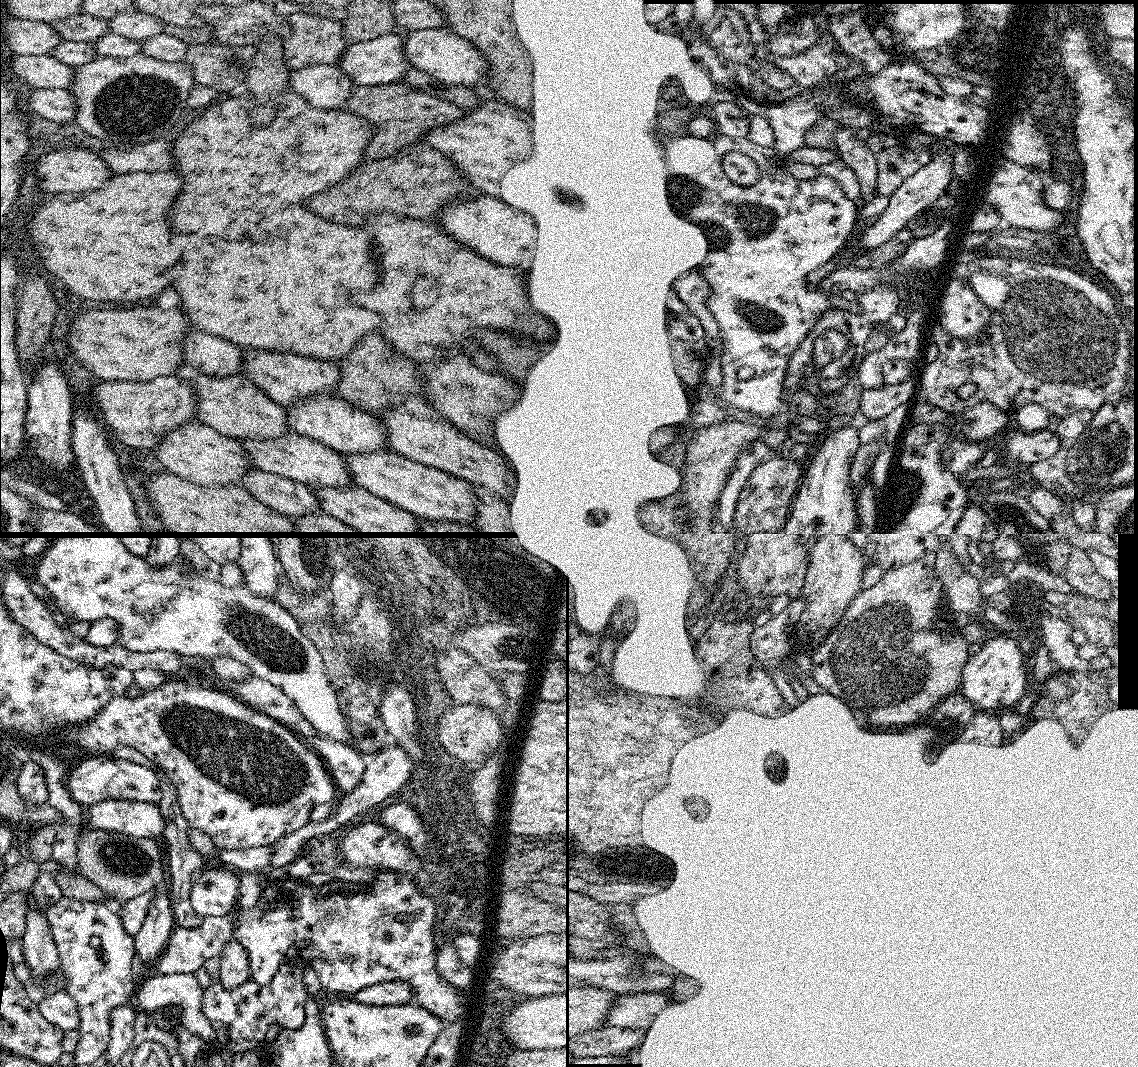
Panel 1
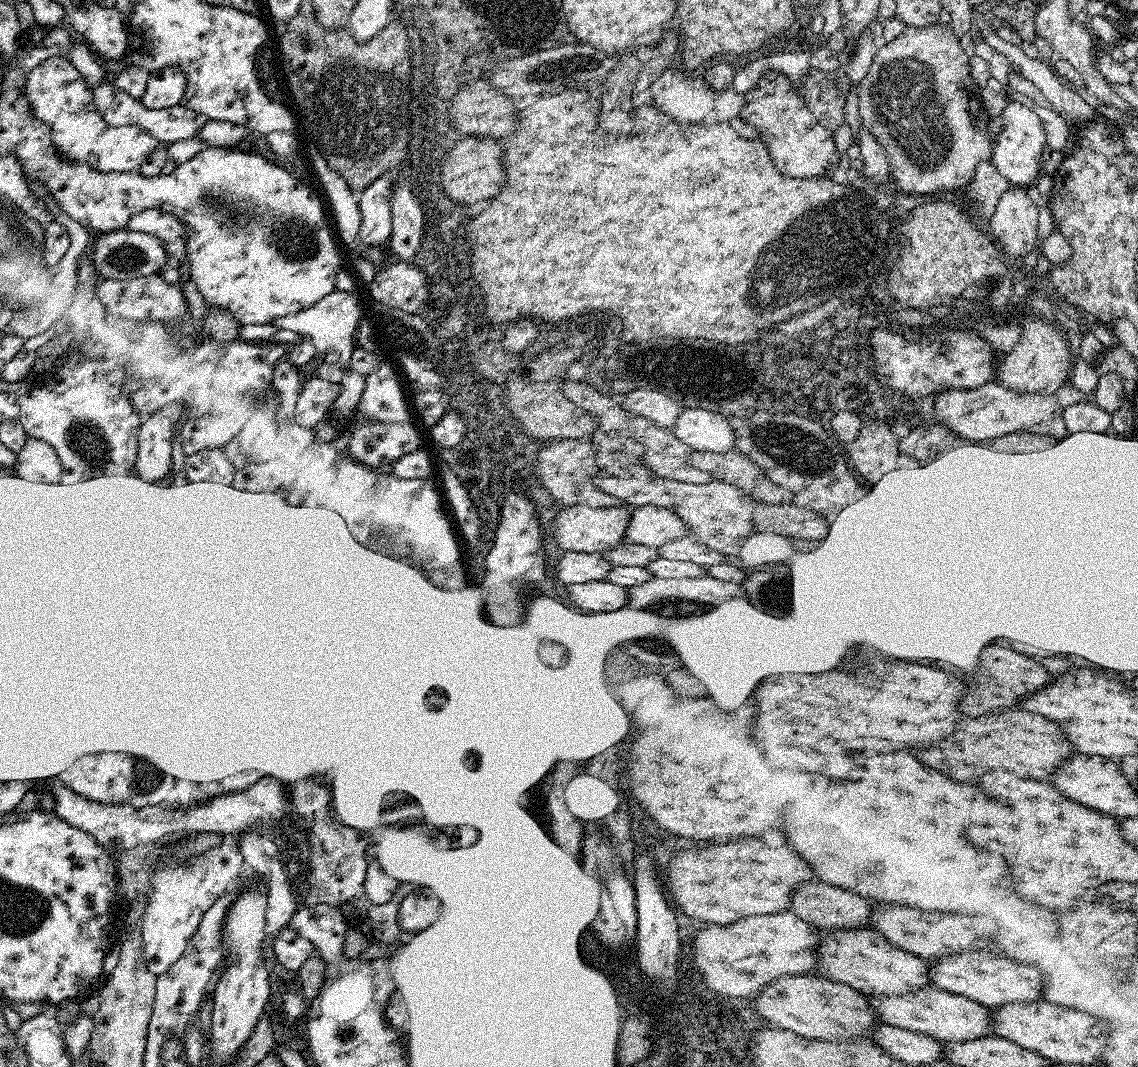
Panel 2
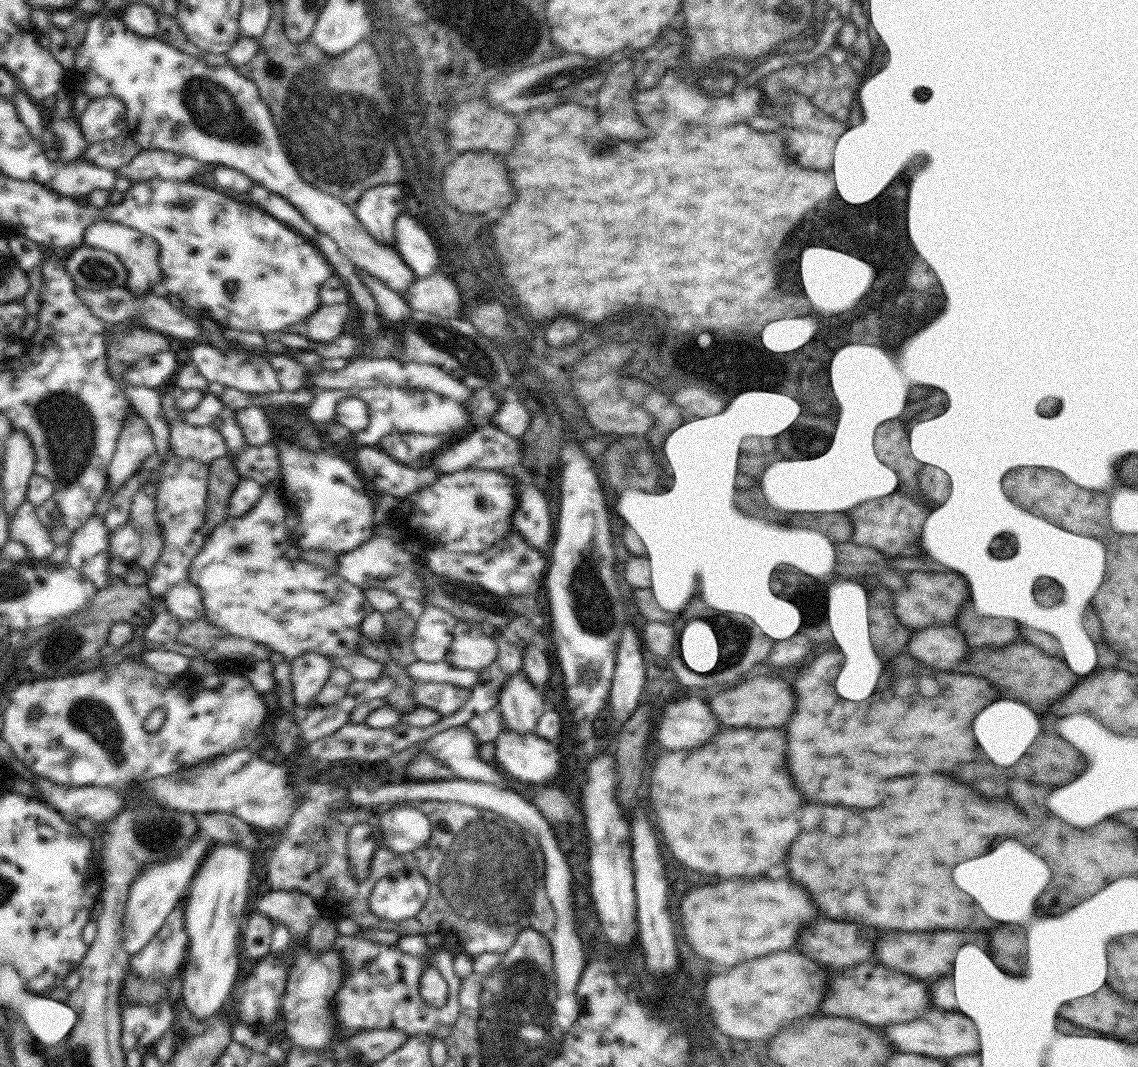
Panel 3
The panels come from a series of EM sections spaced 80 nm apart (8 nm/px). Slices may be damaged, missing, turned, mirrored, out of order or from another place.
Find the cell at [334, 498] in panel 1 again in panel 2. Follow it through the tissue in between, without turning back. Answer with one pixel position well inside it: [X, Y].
[1002, 1065]

